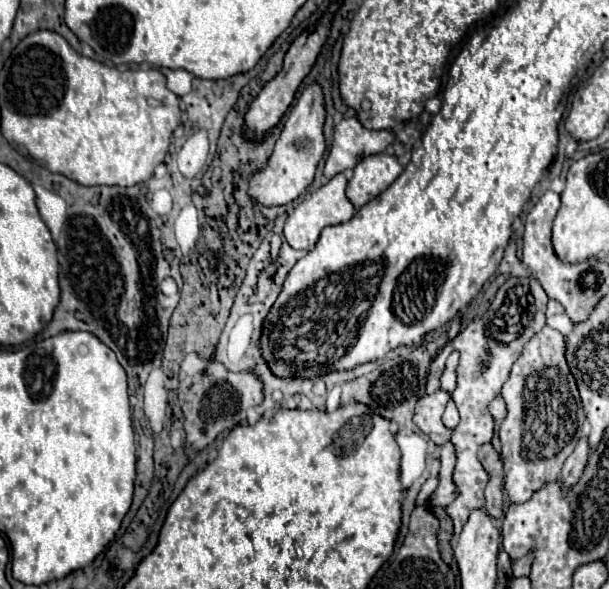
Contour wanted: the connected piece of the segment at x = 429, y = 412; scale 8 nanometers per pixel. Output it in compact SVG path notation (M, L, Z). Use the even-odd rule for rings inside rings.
M438 389L432 395L424 395L416 403L416 413L414 413L414 423L416 427L428 435L436 445L444 445L452 439L452 429L448 429L442 423L442 415L446 411L448 401L452 399L450 391Z

